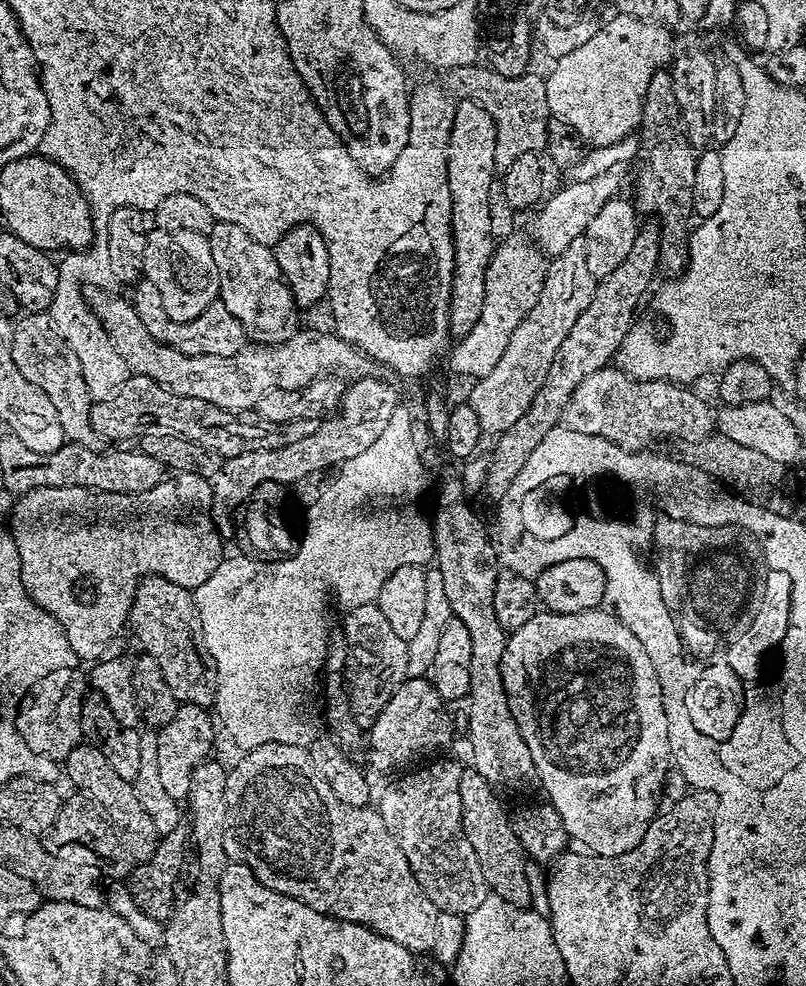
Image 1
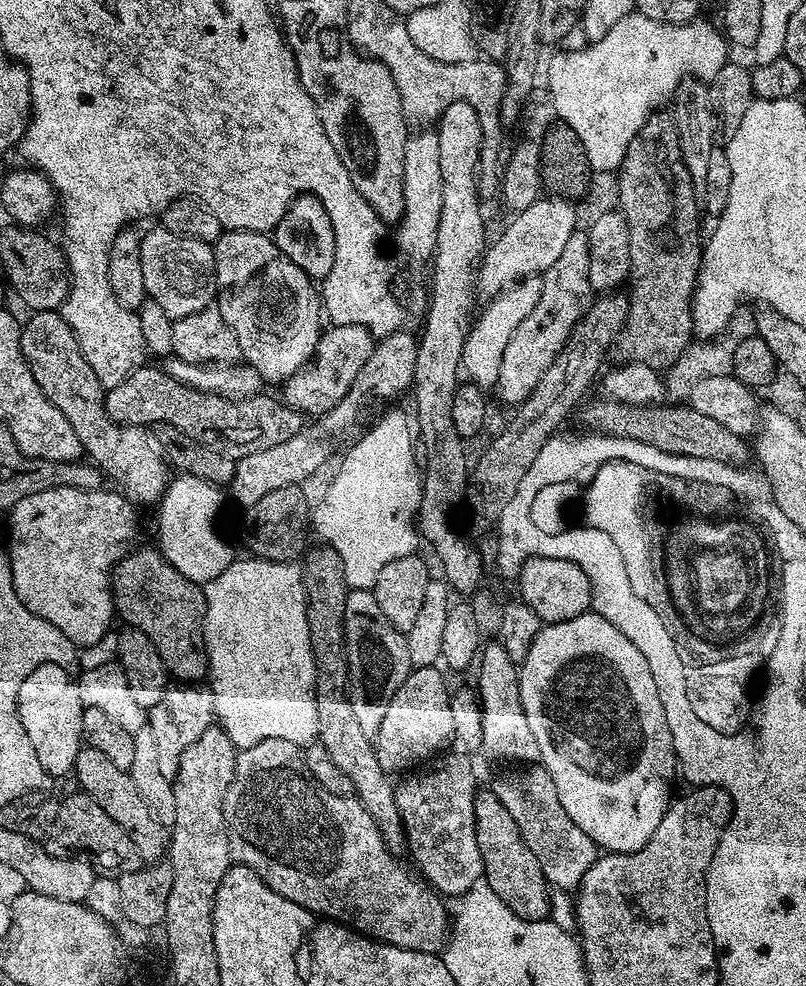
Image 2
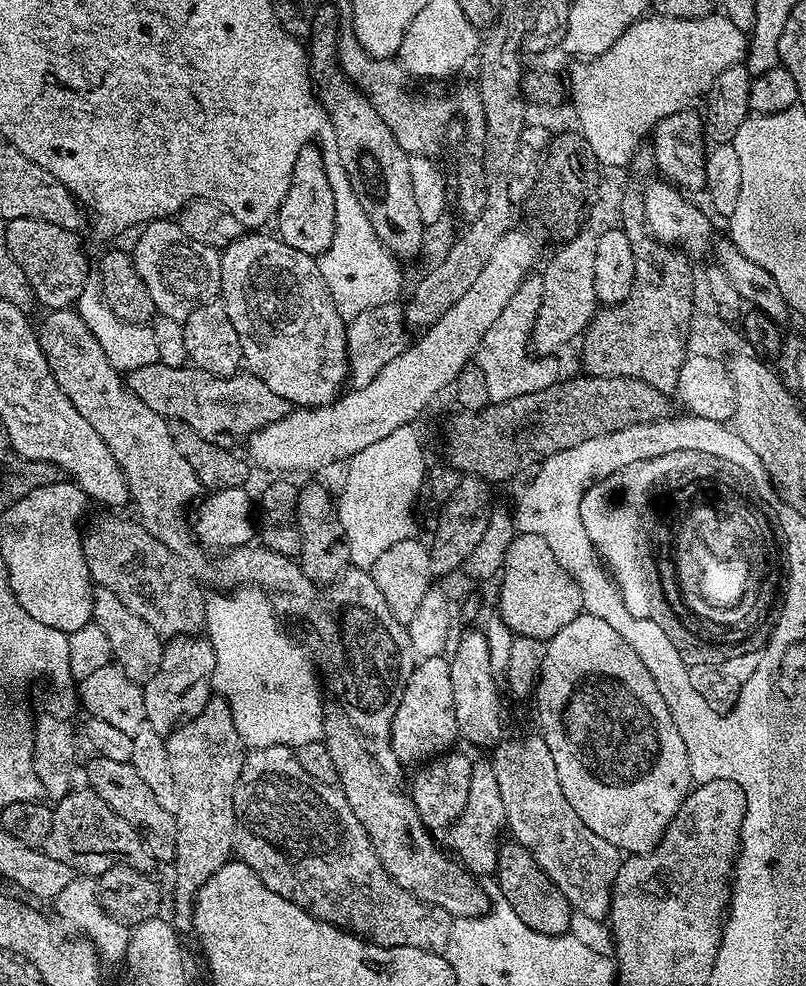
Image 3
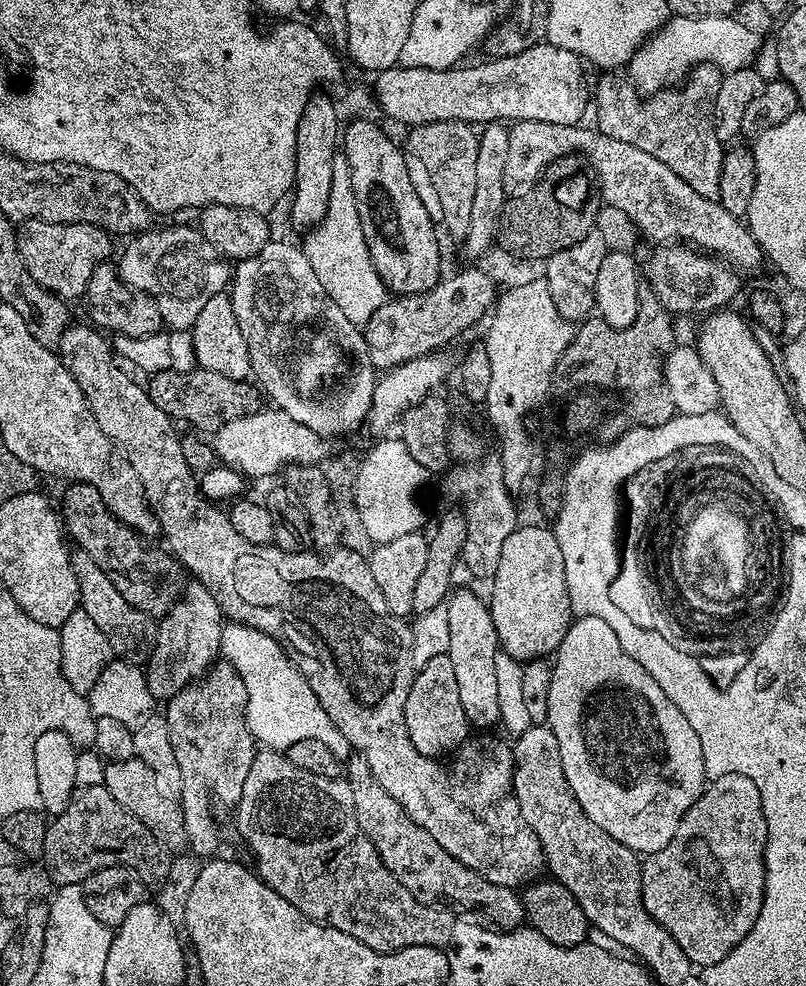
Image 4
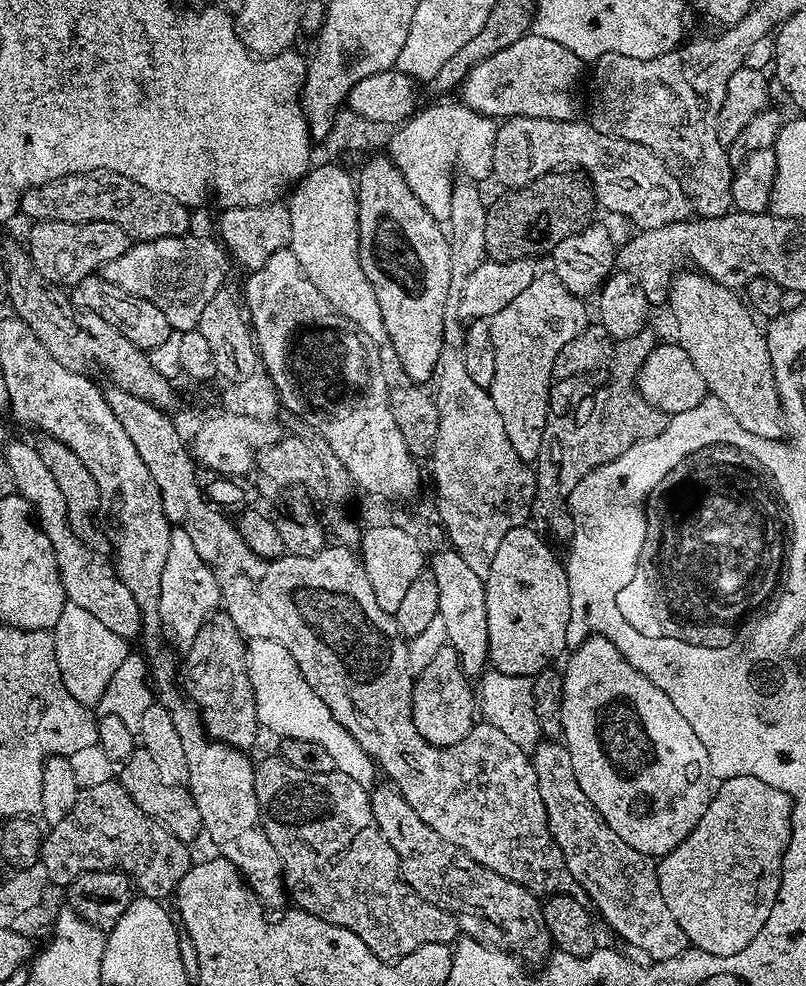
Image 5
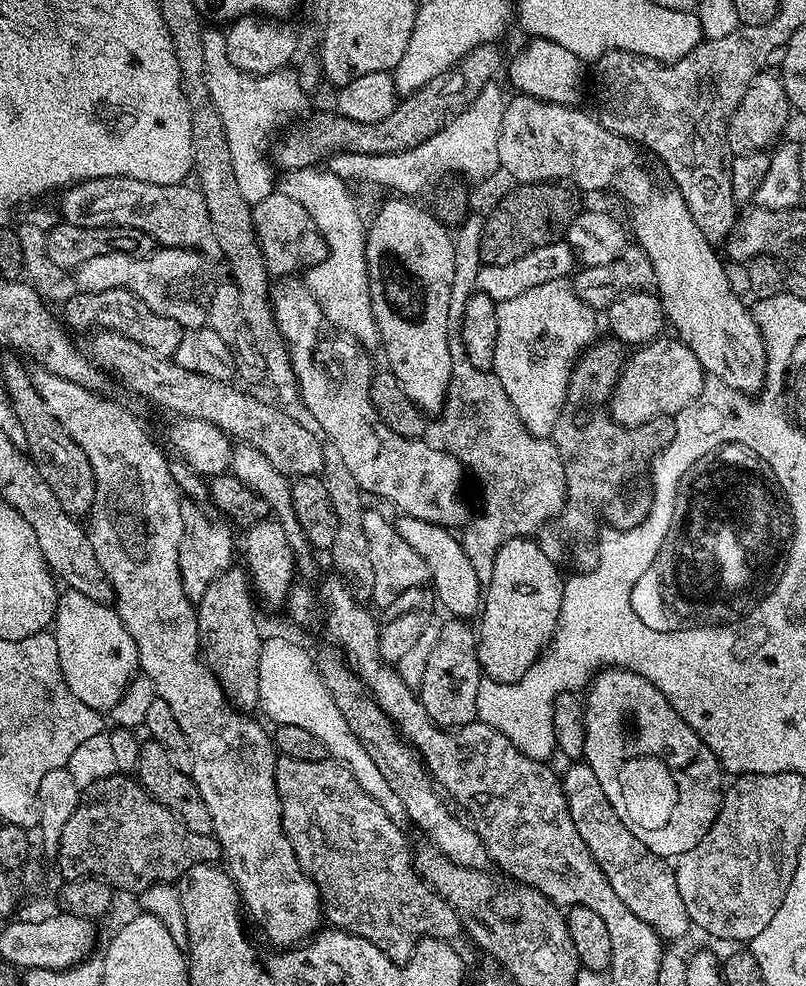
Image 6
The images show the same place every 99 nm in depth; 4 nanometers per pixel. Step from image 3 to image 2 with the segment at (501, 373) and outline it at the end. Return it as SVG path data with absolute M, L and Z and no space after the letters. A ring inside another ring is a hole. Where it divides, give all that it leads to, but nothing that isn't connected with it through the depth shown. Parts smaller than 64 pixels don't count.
M529 278L521 280L515 286L505 288L499 296L491 301L492 305L484 312L484 336L469 335L464 344L464 358L462 368L465 373L469 372L471 383L477 384L482 389L495 389L500 382L500 367L502 366L502 354L506 354L506 342L518 330L522 318L538 306L538 298L542 294L542 279Z

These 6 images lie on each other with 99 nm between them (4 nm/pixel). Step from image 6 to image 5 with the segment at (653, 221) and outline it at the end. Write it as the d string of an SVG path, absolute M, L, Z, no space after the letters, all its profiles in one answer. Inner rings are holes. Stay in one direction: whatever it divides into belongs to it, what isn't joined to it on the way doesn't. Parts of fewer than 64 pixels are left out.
M695 270L684 271L677 271L672 277L667 303L667 307L672 308L673 318L676 319L680 347L686 350L686 354L690 354L690 362L694 362L698 374L702 374L707 391L718 397L724 409L734 418L734 422L742 426L742 430L750 430L758 438L767 440L785 439L784 411L778 398L778 386L774 382L768 338L761 325L760 328L756 325L757 317L733 289L722 286Z

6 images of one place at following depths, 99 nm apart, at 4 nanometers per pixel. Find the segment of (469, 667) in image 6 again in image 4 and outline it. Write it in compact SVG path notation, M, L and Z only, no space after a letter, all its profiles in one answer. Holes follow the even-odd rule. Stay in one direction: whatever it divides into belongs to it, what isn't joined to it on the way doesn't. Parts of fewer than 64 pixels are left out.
M448 655L430 658L426 666L417 668L410 694L406 698L404 713L410 742L414 744L414 750L418 750L418 754L444 758L447 752L455 753L469 739L470 725L466 710L462 710L462 702L458 698L458 681Z

